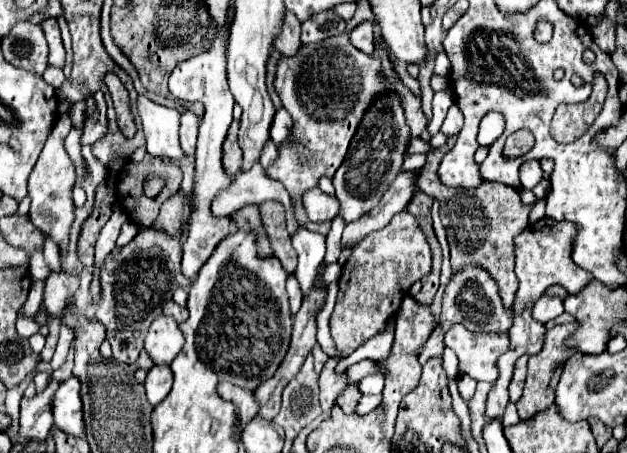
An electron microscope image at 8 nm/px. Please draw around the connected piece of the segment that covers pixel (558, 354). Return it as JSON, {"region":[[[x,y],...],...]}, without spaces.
{"region":[[[566,323],[566,325],[554,325],[554,327],[550,327],[546,331],[542,351],[538,355],[532,355],[528,359],[528,377],[526,377],[524,393],[522,393],[520,401],[516,403],[518,415],[522,419],[530,419],[532,415],[536,415],[536,411],[542,411],[542,409],[550,407],[550,403],[554,403],[554,391],[556,391],[558,379],[562,375],[562,367],[576,353],[576,349],[566,347],[566,339],[572,337],[576,331],[578,331],[578,323]]]}

